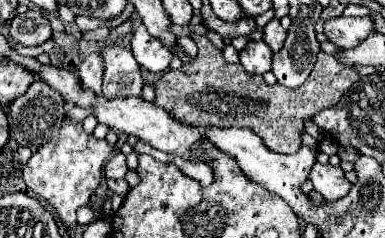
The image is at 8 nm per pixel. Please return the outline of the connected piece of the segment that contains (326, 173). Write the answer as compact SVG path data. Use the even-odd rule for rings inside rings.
M314 163L308 179L314 185L314 189L326 201L336 201L336 199L344 197L352 189L352 183L344 177L344 171L340 167L332 167L332 165Z

